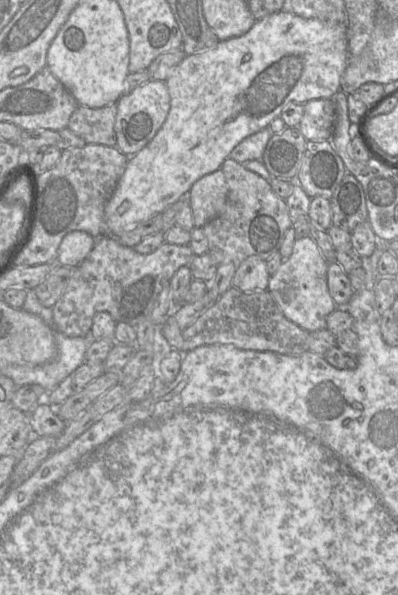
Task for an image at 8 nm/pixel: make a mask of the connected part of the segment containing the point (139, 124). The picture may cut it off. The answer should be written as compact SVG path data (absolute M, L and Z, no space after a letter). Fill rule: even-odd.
M150 79L132 91L123 94L117 104L114 130L116 147L127 156L134 156L145 147L164 124L170 110L170 95L166 82Z

